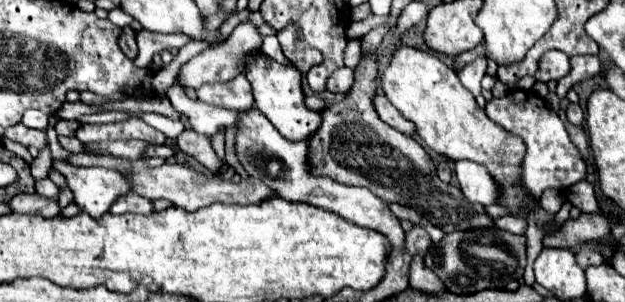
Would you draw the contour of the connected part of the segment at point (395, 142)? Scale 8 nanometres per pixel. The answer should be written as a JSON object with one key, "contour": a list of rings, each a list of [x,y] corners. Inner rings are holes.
{"contour":[[[374,55],[356,69],[356,83],[344,101],[322,111],[322,123],[310,141],[310,165],[316,175],[328,175],[344,185],[358,185],[374,191],[386,203],[400,203],[416,209],[444,233],[458,229],[494,229],[494,219],[480,203],[470,203],[452,183],[442,183],[430,155],[408,135],[382,123],[374,111],[374,81],[378,63]]]}

